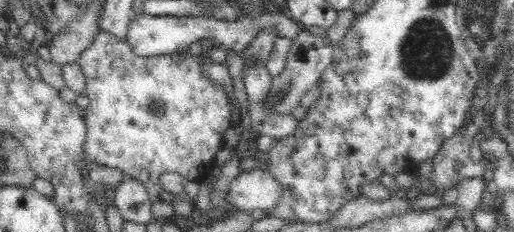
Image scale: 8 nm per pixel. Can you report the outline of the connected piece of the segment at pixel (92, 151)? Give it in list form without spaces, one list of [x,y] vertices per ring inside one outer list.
[[[100,32],[76,62],[85,76],[85,95],[90,103],[84,109],[85,137],[81,144],[82,179],[89,179],[88,167],[97,165],[123,170],[141,182],[151,201],[161,197],[161,175],[164,171],[180,174],[194,181],[201,167],[209,167],[217,150],[223,146],[223,134],[230,127],[230,110],[222,87],[201,73],[198,59],[187,52],[143,57],[135,54],[128,42],[108,32]]]

